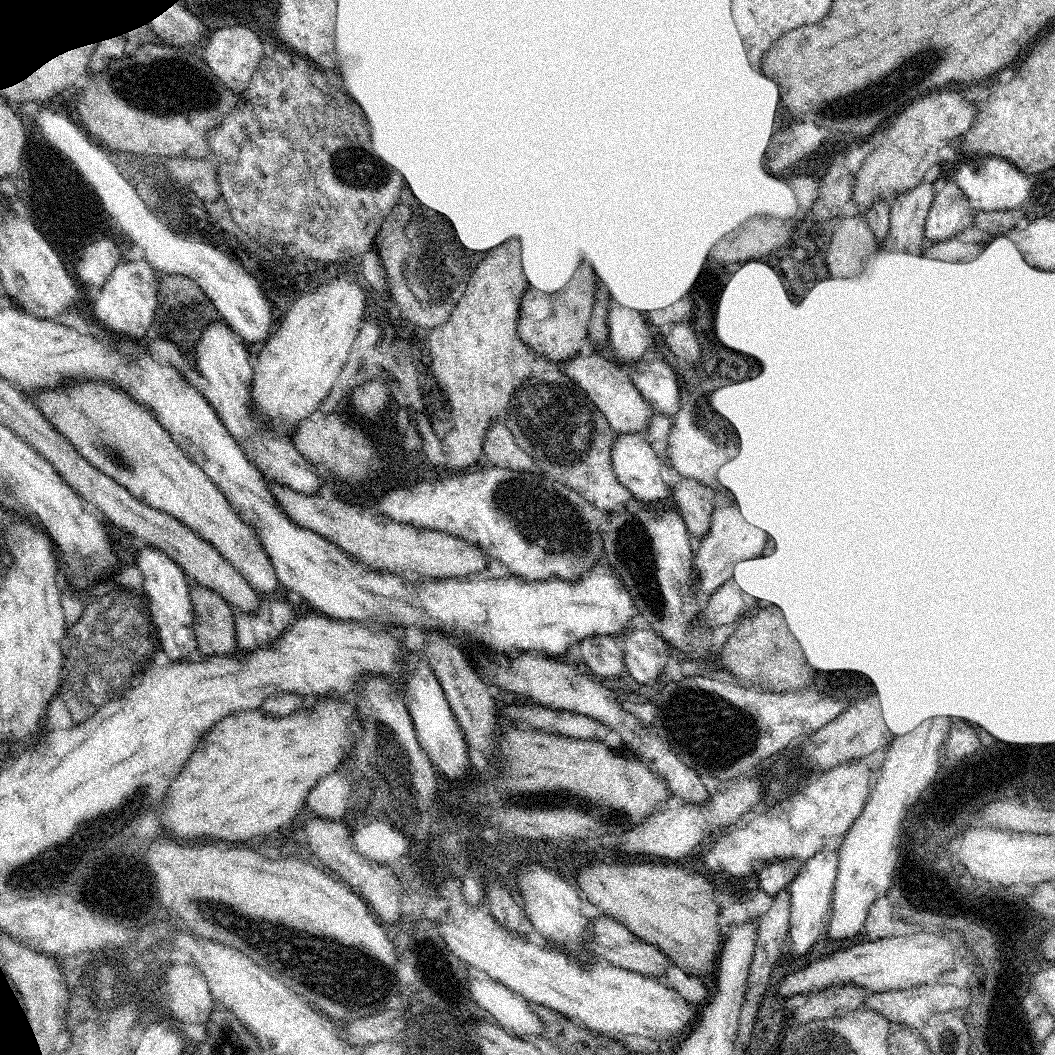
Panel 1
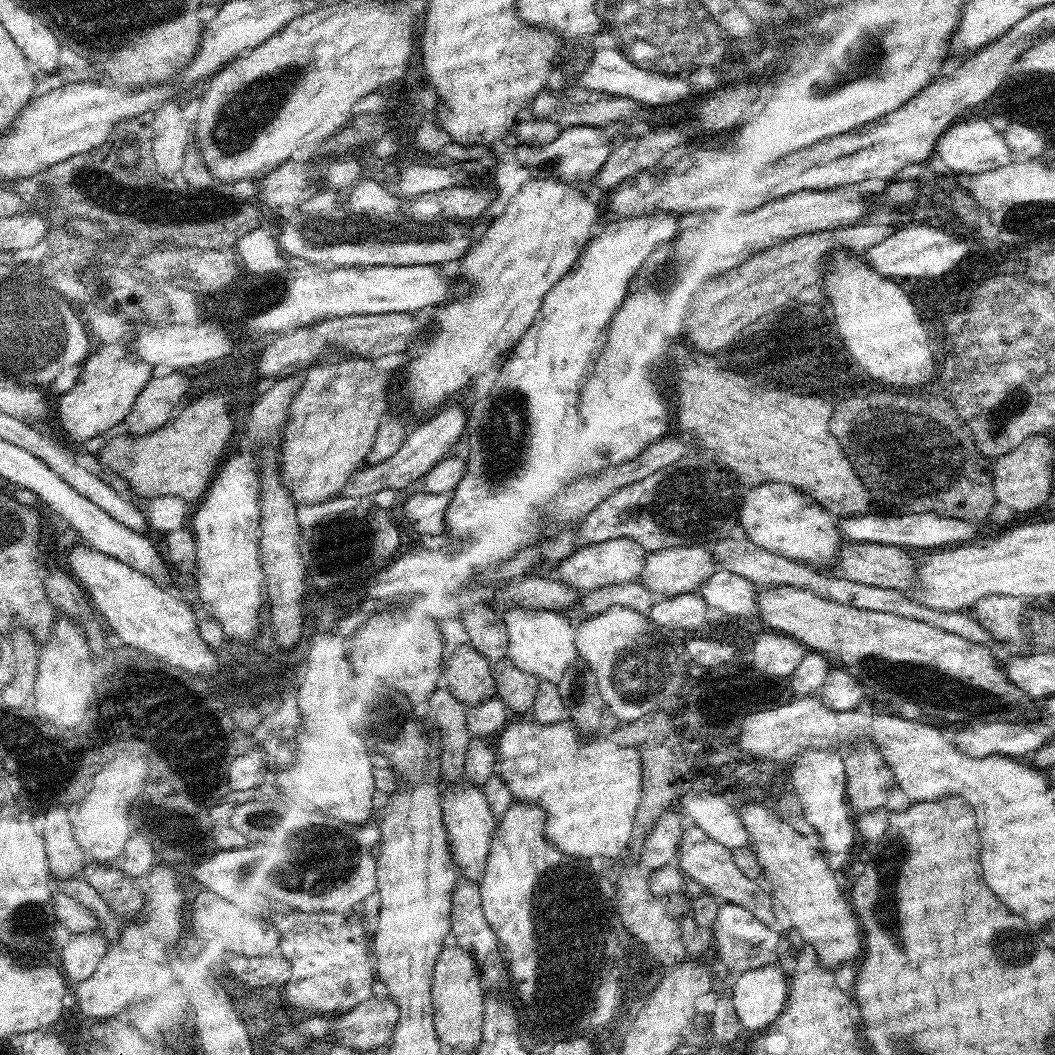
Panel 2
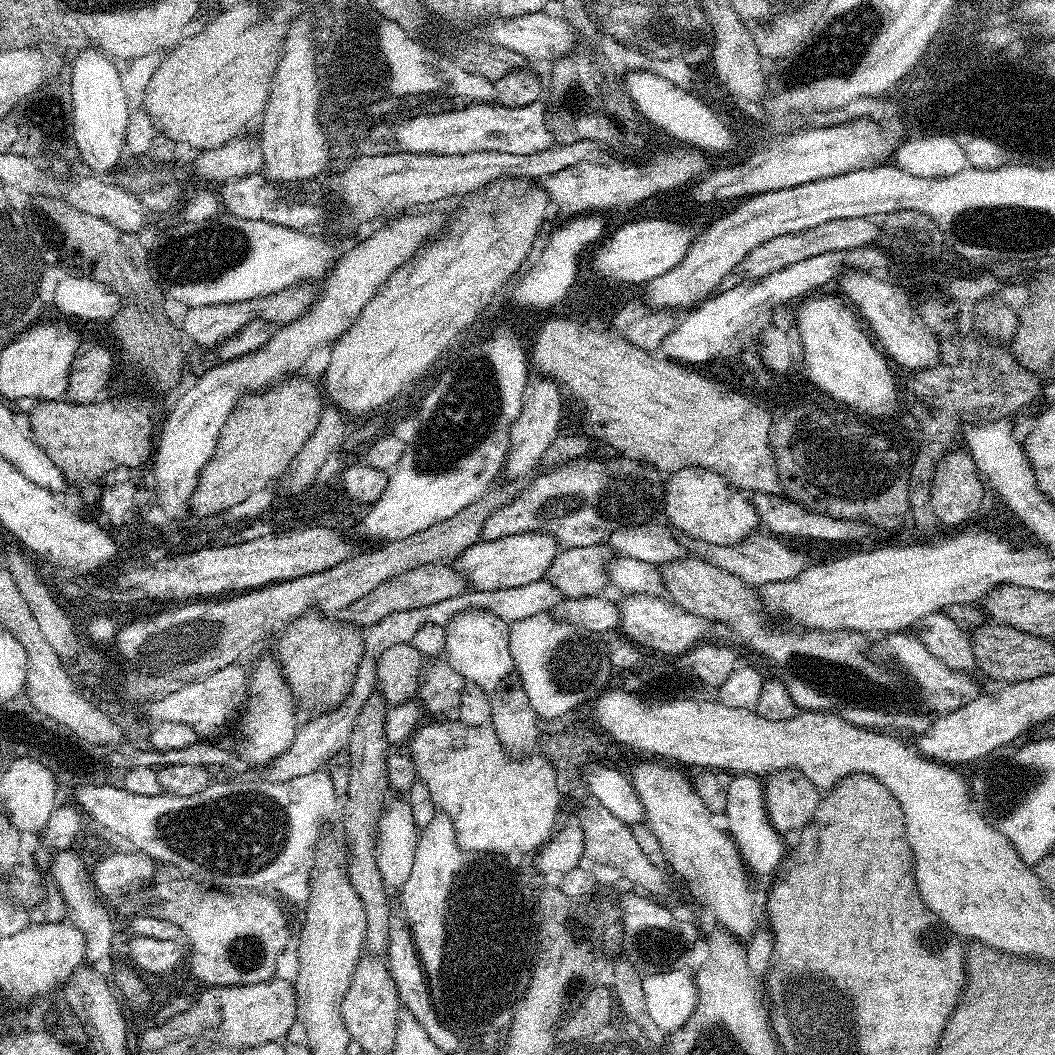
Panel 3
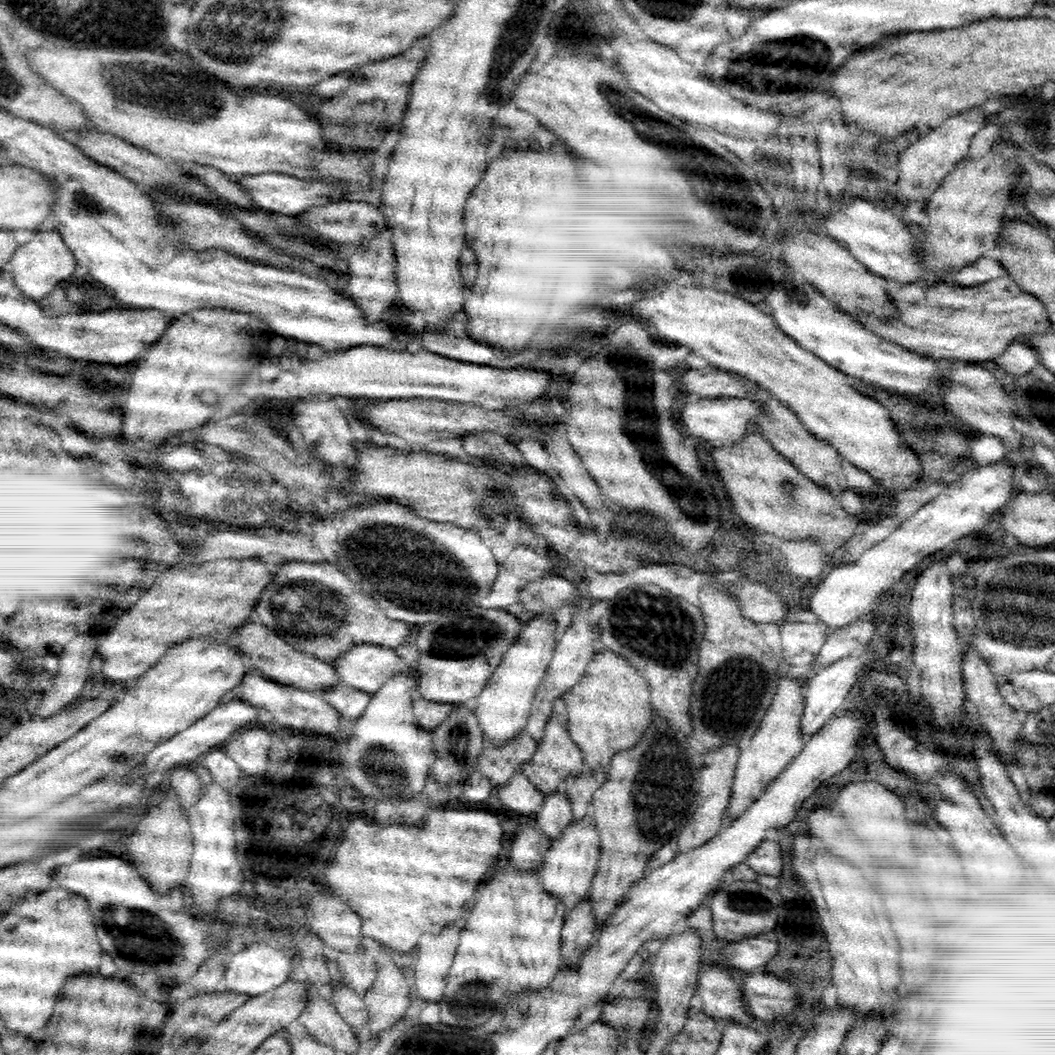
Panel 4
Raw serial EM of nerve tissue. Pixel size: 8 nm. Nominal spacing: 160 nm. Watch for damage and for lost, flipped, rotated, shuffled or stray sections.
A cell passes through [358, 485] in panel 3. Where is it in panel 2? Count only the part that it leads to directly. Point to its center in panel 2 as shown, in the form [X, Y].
[426, 512]

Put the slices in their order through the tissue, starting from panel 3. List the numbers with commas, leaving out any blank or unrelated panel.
3, 2, 1, 4

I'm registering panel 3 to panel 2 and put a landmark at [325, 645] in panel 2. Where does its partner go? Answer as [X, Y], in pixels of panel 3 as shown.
[272, 603]

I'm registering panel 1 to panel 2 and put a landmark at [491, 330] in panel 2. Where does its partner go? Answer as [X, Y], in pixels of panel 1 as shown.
[468, 677]

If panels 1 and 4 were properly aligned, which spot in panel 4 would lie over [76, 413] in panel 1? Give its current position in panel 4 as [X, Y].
[125, 183]

